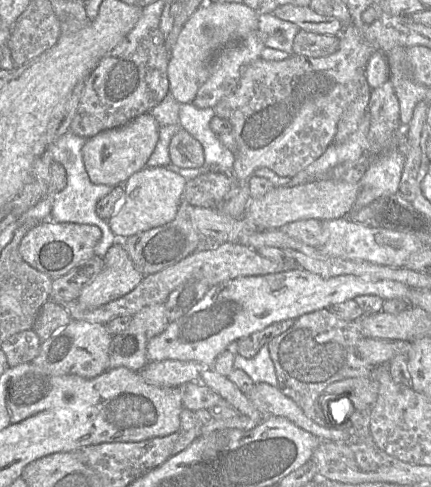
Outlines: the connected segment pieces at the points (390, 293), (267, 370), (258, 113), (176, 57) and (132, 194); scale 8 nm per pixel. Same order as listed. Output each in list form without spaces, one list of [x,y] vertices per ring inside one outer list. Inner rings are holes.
[[[294,267],[284,272],[225,280],[210,286],[203,298],[185,315],[169,322],[162,333],[150,339],[147,345],[148,362],[168,359],[197,362],[204,368],[199,381],[218,393],[240,414],[255,421],[263,421],[268,416],[260,411],[228,379],[228,376],[223,376],[212,368],[217,356],[228,344],[263,330],[270,324],[296,319],[301,315],[328,308],[333,304],[354,299],[360,295],[376,295],[384,300],[403,299],[407,301],[409,289],[410,287],[400,282],[373,281],[351,274],[323,278],[300,267]],[[273,281],[281,282],[279,290],[270,288],[270,283]]]
[[[267,344],[263,345],[259,352],[250,359],[244,358],[239,353],[236,354],[234,368],[243,370],[254,384],[265,382],[274,387],[278,385],[275,367]]]
[[[353,23],[343,27],[338,38],[339,49],[326,57],[292,55],[280,61],[257,59],[249,63],[242,69],[240,81],[234,91],[213,107],[215,116],[230,122],[231,133],[237,144],[230,173],[232,188],[221,208],[217,210],[233,218],[243,217],[250,201],[248,181],[256,169],[268,168],[278,176],[294,177],[321,157],[333,143],[339,119],[358,95],[359,81],[364,75],[370,57],[376,52],[376,49],[363,39]]]
[[[205,2],[188,19],[178,39],[170,51],[167,66],[169,90],[180,104],[192,103],[198,89],[206,82],[210,74],[211,64],[216,53],[223,47],[244,38],[252,31],[259,30],[259,13],[243,3]]]
[[[163,166],[144,167],[135,172],[124,183],[119,185],[123,187],[124,196],[114,215],[107,221],[109,227],[119,239],[125,239],[139,232],[170,222],[177,214],[186,182],[183,176]]]

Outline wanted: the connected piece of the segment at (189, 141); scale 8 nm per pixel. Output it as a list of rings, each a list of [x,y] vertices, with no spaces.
[[[180,129],[169,144],[171,164],[179,168],[202,168],[205,156],[202,145],[184,129]]]

